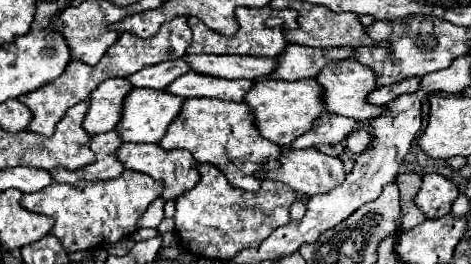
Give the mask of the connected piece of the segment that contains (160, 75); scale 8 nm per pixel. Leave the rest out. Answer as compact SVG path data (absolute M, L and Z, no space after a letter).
M185 58L171 60L171 62L161 62L159 66L149 66L143 68L135 74L129 76L129 82L137 88L155 88L155 90L165 90L175 78L187 74L191 66L187 66Z

